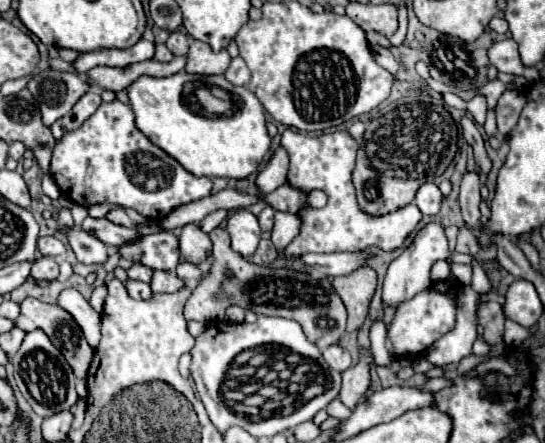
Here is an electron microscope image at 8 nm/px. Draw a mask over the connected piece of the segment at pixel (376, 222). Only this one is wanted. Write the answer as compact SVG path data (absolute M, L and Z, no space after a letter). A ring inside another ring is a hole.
M285 130L283 148L287 150L291 158L289 166L289 184L299 190L323 190L329 196L329 202L321 210L305 208L299 212L303 226L299 236L285 248L289 256L301 256L307 252L361 252L371 246L393 252L403 246L405 238L417 228L423 214L415 204L409 204L405 208L399 208L397 212L391 212L389 216L367 216L357 208L355 200L355 188L351 184L351 172L355 166L355 154L357 154L357 142L347 132L329 132L321 136L305 136L295 130Z

